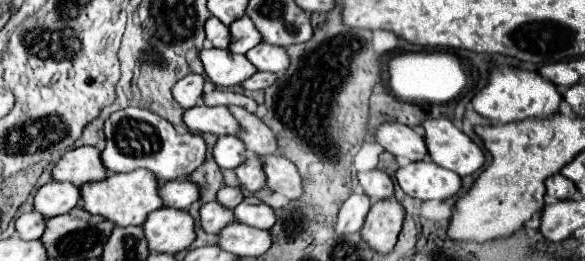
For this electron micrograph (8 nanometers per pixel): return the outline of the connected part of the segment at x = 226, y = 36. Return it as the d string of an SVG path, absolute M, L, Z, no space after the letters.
M208 18L206 20L206 36L212 42L214 48L228 48L230 46L230 32L228 26L224 26L218 18Z

